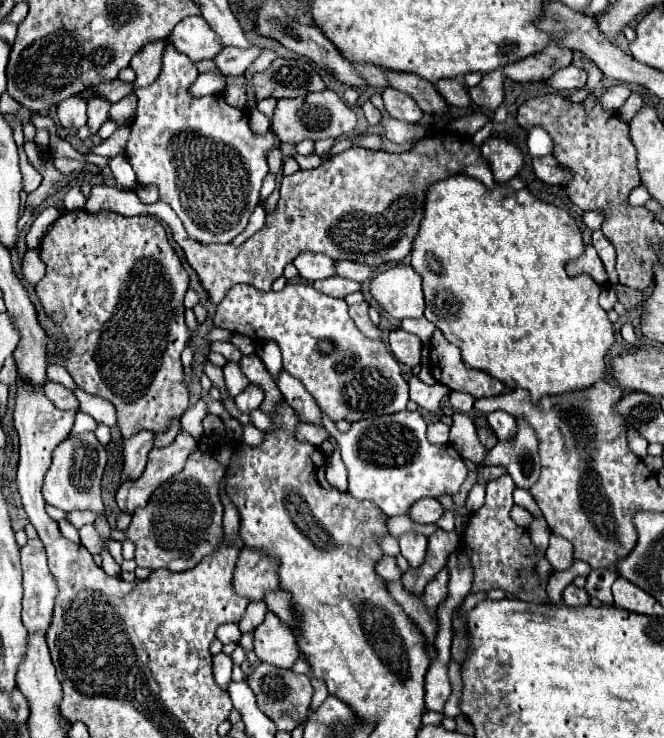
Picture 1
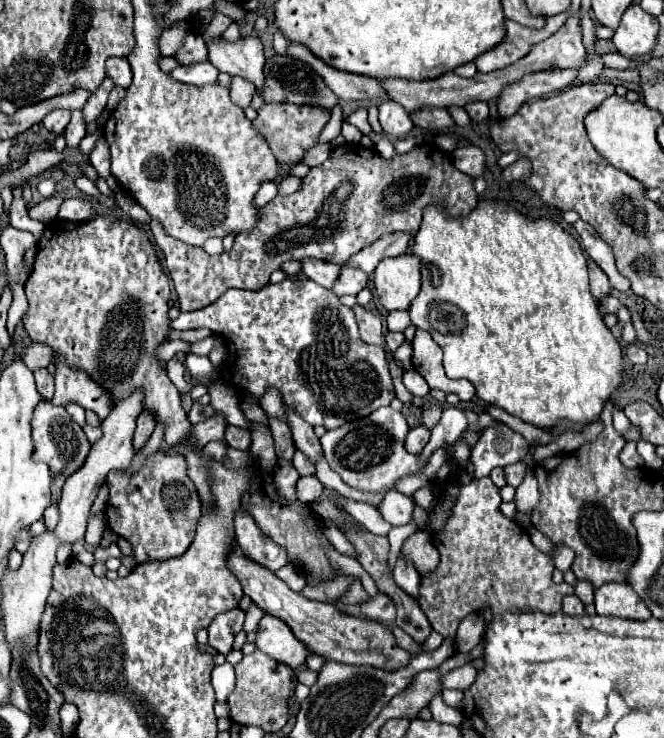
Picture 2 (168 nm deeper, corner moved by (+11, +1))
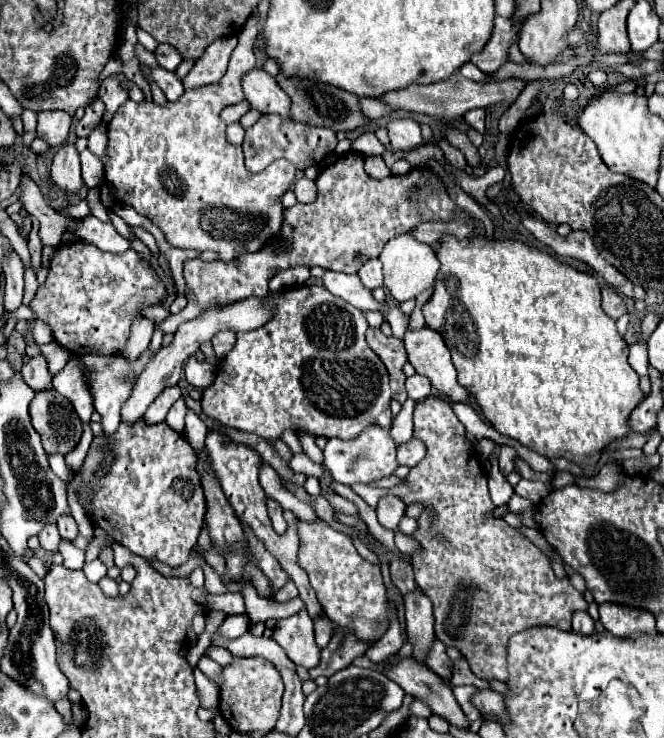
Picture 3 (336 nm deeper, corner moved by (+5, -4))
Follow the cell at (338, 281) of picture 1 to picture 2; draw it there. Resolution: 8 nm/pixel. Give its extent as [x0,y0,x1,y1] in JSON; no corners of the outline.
[332,268,368,296]

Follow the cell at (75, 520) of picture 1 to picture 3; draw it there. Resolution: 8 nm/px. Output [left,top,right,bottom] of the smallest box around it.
[38,525,60,553]

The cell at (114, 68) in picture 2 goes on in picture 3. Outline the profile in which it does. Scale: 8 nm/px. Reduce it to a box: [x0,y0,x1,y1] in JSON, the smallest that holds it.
[98,77,128,123]

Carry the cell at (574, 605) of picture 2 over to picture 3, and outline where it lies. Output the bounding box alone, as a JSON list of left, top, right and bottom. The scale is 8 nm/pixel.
[572,611,594,635]

